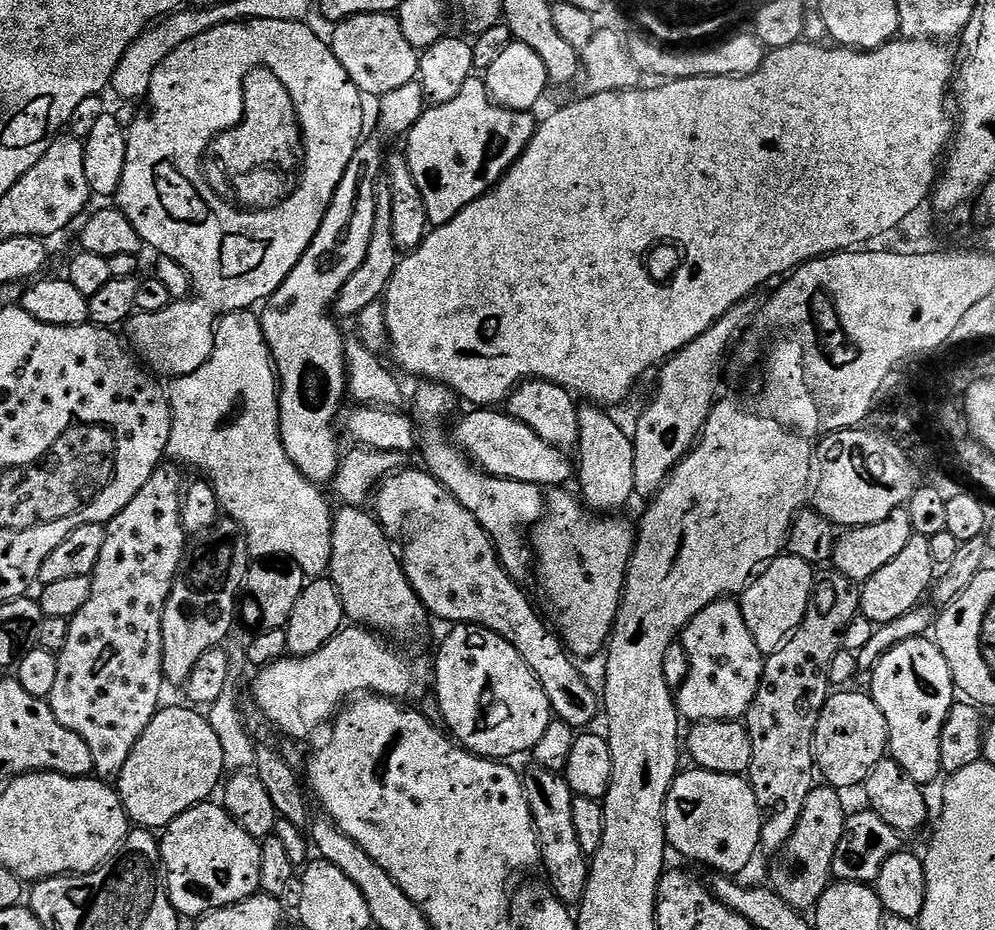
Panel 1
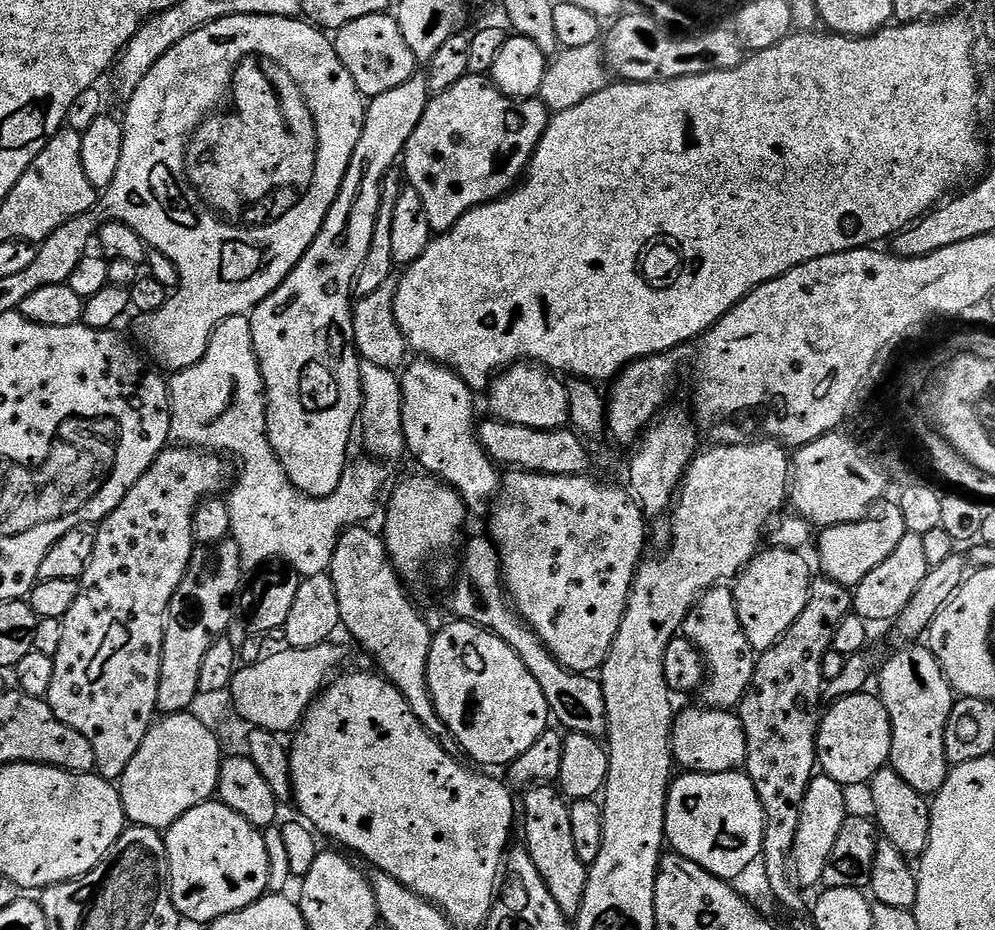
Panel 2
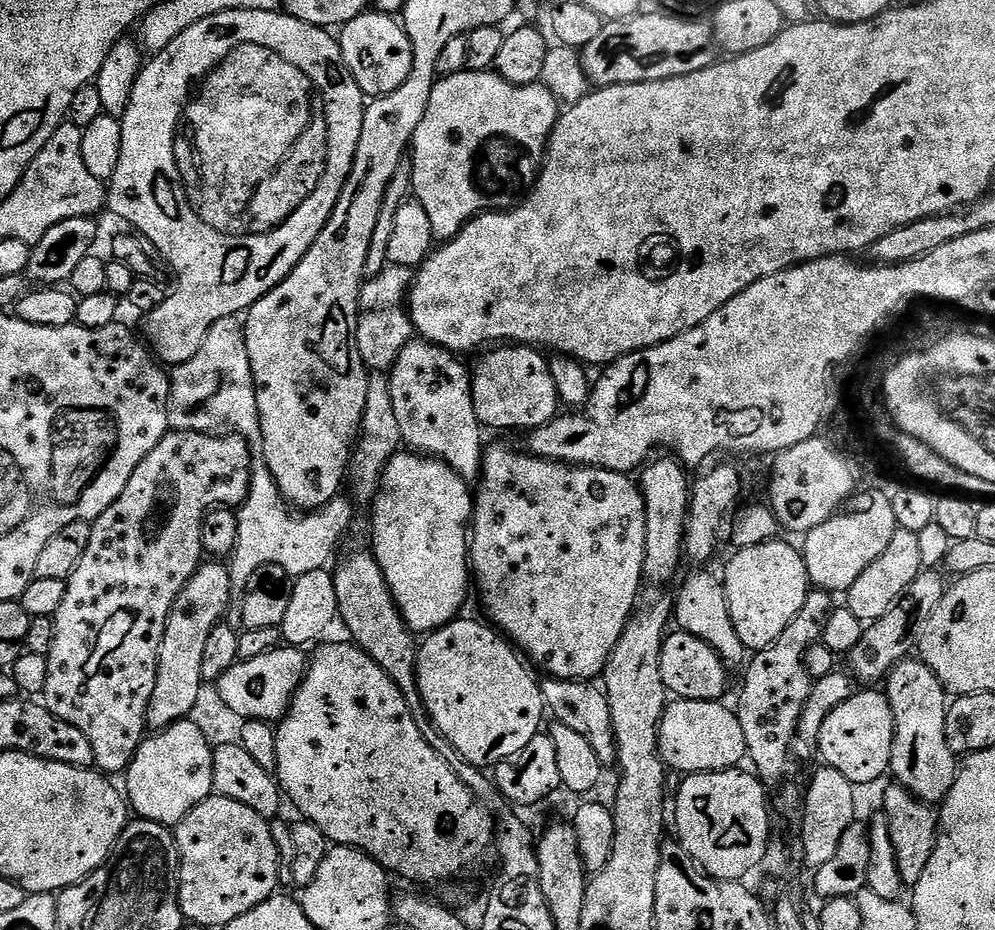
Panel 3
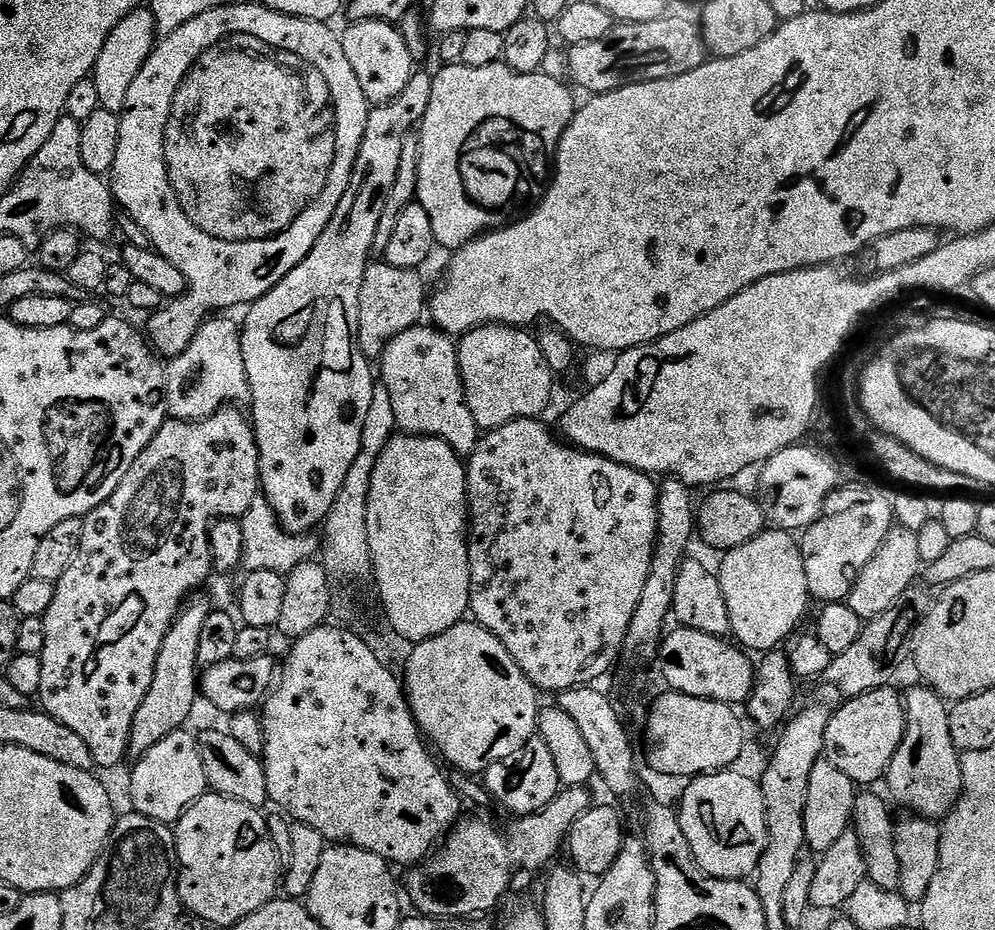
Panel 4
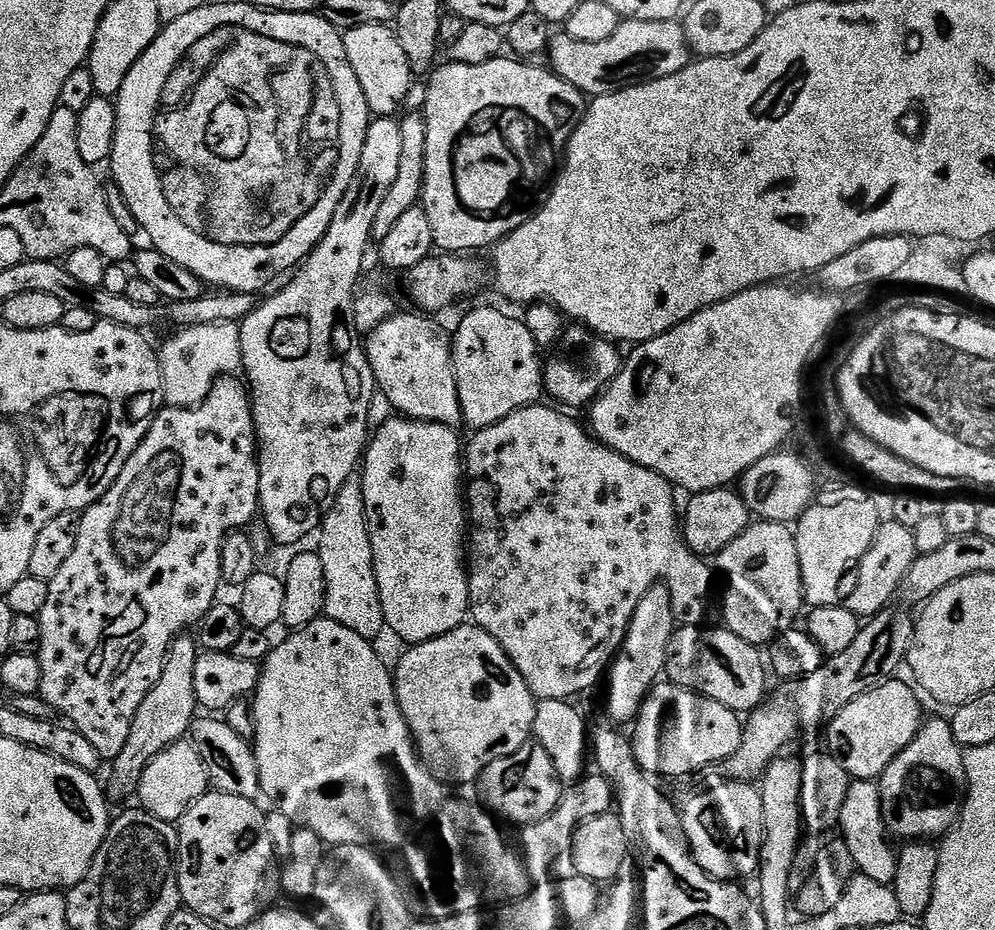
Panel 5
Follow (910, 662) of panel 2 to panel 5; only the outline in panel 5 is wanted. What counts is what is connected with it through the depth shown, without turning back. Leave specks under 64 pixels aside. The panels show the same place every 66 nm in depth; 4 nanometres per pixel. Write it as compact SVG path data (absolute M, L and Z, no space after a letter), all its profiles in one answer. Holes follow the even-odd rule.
M947 719L928 720L921 723L918 734L886 766L886 770L878 777L880 797L882 798L882 818L893 837L901 836L901 841L916 842L921 838L943 837L948 829L960 817L960 810L966 795L968 779L964 769L965 749L954 738L952 725Z

